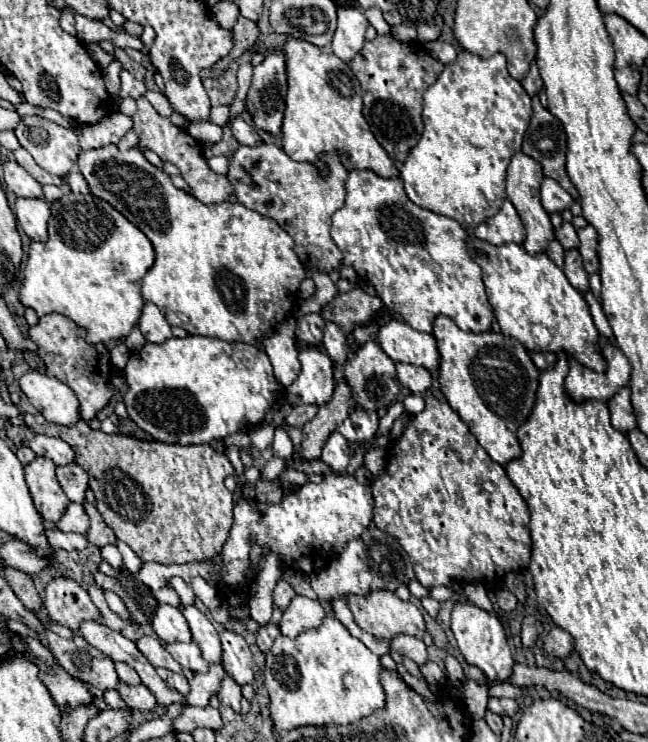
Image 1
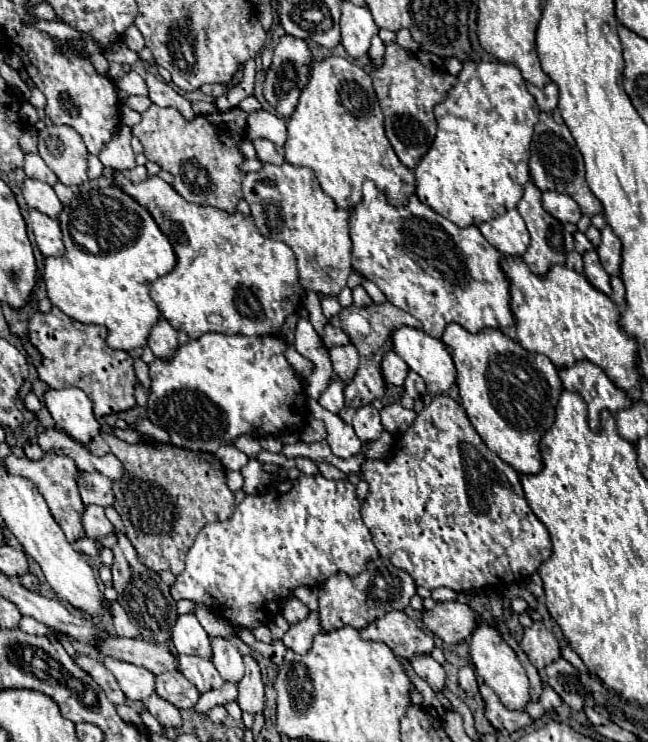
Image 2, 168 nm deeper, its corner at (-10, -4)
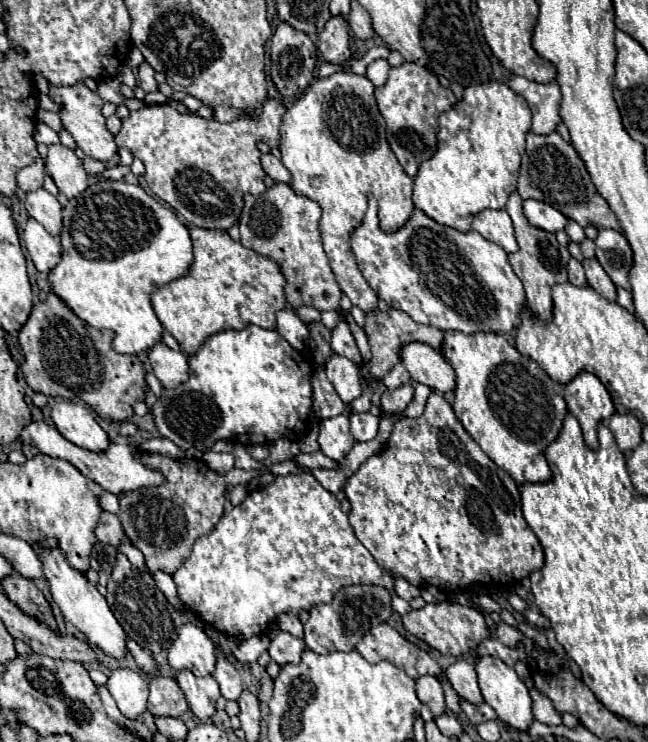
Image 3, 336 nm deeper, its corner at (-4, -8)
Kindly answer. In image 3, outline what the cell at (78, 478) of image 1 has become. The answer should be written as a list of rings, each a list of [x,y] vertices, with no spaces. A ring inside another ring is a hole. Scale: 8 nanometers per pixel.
[[[104,493],[104,495],[100,497],[100,505],[102,505],[104,511],[110,511],[110,513],[118,513],[118,509],[120,509],[118,497],[112,495],[112,493]]]

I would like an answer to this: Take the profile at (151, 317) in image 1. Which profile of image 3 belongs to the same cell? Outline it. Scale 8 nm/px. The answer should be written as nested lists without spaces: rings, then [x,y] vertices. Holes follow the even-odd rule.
[[[158,343],[148,351],[148,357],[152,371],[162,383],[162,387],[174,389],[188,381],[188,357],[182,351],[172,351],[164,343]]]

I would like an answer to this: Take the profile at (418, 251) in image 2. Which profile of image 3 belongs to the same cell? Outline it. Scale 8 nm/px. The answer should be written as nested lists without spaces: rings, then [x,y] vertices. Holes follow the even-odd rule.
[[[370,197],[364,221],[352,233],[352,249],[362,275],[378,297],[390,307],[406,311],[418,323],[432,325],[442,331],[454,329],[462,333],[510,333],[520,325],[520,315],[526,307],[524,285],[508,263],[508,253],[500,245],[486,241],[476,231],[460,233],[452,227],[436,223],[434,219],[428,219],[428,215],[424,215],[420,209],[414,209],[412,219],[402,229],[396,233],[384,233],[378,225],[376,199]]]

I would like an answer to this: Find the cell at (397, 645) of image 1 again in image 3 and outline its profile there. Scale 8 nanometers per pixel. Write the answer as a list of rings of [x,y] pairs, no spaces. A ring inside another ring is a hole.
[[[420,677],[416,681],[416,693],[418,693],[418,699],[428,705],[428,709],[432,711],[434,717],[440,717],[446,713],[446,703],[444,703],[444,689],[442,689],[442,683],[436,679],[436,677]]]

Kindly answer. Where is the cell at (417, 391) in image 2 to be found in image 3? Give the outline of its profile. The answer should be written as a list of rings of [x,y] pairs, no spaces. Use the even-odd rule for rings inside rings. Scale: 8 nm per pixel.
[[[402,385],[396,389],[388,389],[382,395],[382,411],[384,413],[402,413],[408,403],[414,397],[414,387],[412,385]]]

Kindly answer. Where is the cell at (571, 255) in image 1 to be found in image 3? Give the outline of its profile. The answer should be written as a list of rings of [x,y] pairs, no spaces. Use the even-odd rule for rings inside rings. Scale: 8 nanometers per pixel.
[[[584,259],[582,265],[586,271],[588,285],[594,291],[598,291],[602,297],[606,297],[608,301],[616,301],[616,287],[614,287],[612,279],[608,277],[608,273],[602,269],[602,265],[596,259]]]

